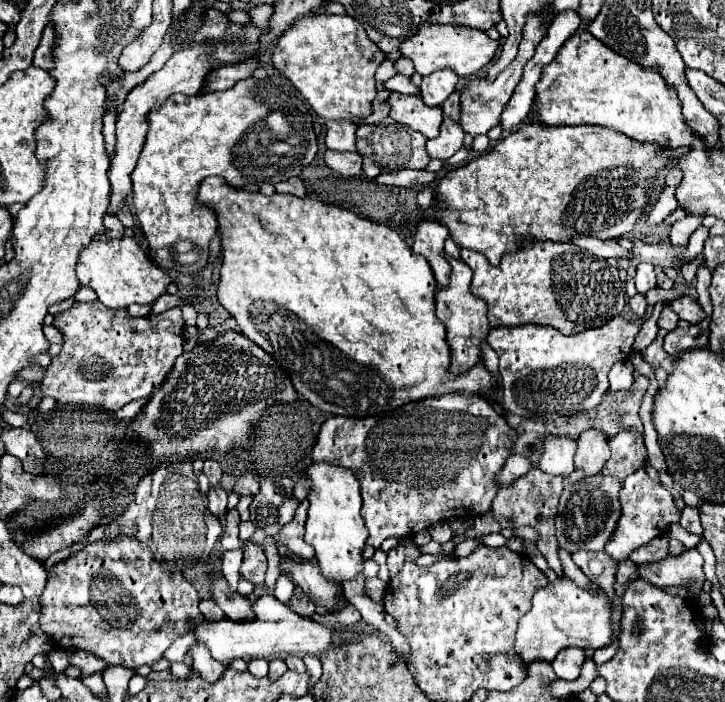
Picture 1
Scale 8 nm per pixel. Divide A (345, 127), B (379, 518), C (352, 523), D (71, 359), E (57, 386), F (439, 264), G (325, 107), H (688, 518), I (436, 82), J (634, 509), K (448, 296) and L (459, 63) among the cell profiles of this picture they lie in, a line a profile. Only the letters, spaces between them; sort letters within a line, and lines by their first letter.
A
B
C
D E
F
G
H
I
J
K
L

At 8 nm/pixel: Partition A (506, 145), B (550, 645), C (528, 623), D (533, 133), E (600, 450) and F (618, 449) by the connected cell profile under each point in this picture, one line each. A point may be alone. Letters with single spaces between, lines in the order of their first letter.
A D
B C
E
F

